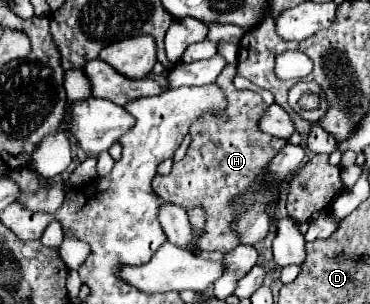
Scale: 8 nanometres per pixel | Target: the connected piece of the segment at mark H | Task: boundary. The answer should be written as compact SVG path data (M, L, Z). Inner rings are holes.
M226 65L216 80L228 97L226 113L200 117L192 127L192 141L188 145L186 157L172 165L172 171L164 177L156 175L152 189L164 203L182 205L184 209L202 207L206 213L206 229L198 237L200 251L220 251L230 253L238 245L238 237L230 231L230 197L236 197L240 191L248 189L252 181L264 171L266 161L274 157L284 145L286 139L270 137L258 129L258 117L266 111L266 105L258 93L238 91L232 83L236 75L236 65Z

